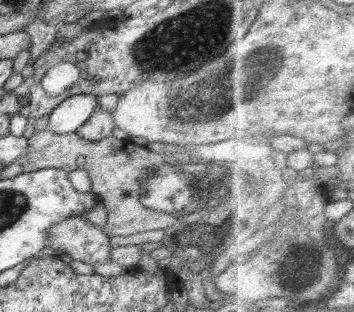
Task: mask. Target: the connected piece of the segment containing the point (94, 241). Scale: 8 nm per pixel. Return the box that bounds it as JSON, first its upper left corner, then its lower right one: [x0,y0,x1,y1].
[43,214,128,277]

